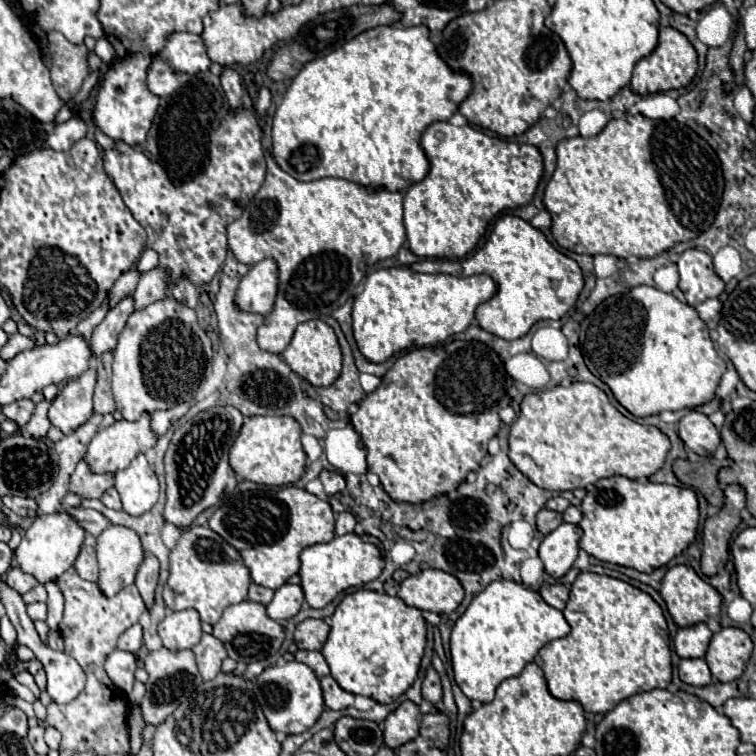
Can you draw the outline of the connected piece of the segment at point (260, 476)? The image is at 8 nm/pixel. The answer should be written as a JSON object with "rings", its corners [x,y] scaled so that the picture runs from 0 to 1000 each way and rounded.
{"rings":[[[332,550],[324,553],[321,566],[303,598],[303,614],[313,630],[353,640],[353,643],[377,643],[393,638],[406,614],[406,601],[398,590],[398,563],[385,550]]]}

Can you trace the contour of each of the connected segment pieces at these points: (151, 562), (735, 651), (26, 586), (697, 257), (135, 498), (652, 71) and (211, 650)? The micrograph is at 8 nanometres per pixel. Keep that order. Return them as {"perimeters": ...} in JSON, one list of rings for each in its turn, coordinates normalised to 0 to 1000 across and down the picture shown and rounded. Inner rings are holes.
{"perimeters":[[[[192,733],[192,741],[179,762],[179,775],[184,778],[184,786],[194,804],[200,804],[205,796],[208,767],[210,767],[210,741],[205,741],[205,735],[200,733]]],[[[954,831],[940,844],[933,876],[938,878],[943,897],[951,902],[967,902],[983,892],[993,862],[996,849],[988,836],[980,831]]],[[[25,749],[15,751],[15,754],[7,759],[7,770],[9,770],[17,780],[22,780],[25,786],[33,786],[33,783],[38,783],[41,778],[46,778],[46,775],[52,772],[52,770],[46,767],[46,762],[30,757]]],[[[914,328],[914,331],[906,331],[898,344],[896,344],[896,352],[898,352],[898,384],[906,389],[906,397],[911,405],[922,405],[925,399],[933,399],[938,394],[948,394],[956,384],[959,384],[959,373],[946,362],[943,357],[943,347],[940,347],[940,339],[930,331],[922,331],[922,328]]],[[[184,601],[165,622],[152,627],[152,646],[168,680],[187,683],[200,675],[210,659],[210,638],[192,601]]],[[[874,37],[869,63],[840,87],[832,114],[840,124],[848,127],[861,122],[882,122],[890,116],[906,116],[917,106],[919,95],[922,95],[922,69],[917,58],[909,53],[909,48],[893,37]]],[[[269,839],[266,849],[255,857],[255,865],[261,868],[261,881],[269,899],[282,899],[292,889],[292,876],[300,870],[295,849],[282,839]]]]}

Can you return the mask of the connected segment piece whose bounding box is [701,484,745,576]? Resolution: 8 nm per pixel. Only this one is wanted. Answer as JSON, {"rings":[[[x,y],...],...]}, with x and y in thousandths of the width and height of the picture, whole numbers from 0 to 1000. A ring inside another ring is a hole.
{"rings":[[[978,640],[959,646],[956,672],[933,688],[930,696],[930,733],[927,754],[933,762],[946,762],[951,751],[964,741],[964,714],[970,701],[980,690],[980,675],[985,672],[985,651]]]}

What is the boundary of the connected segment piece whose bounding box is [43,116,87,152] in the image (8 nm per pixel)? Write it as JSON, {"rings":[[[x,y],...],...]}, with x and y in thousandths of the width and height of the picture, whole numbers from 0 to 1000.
{"rings":[[[94,153],[89,161],[83,164],[75,164],[73,172],[62,180],[62,185],[57,188],[60,196],[70,196],[70,198],[91,198],[102,185],[112,183],[115,177],[115,164],[102,156],[102,153]]]}

